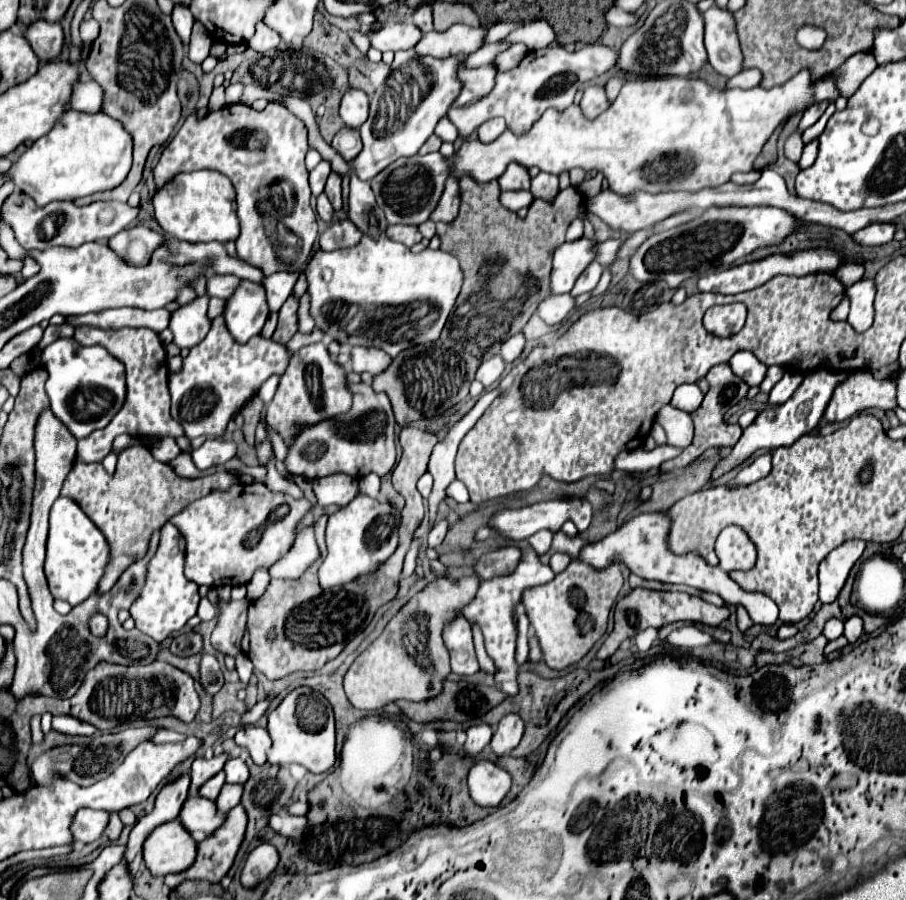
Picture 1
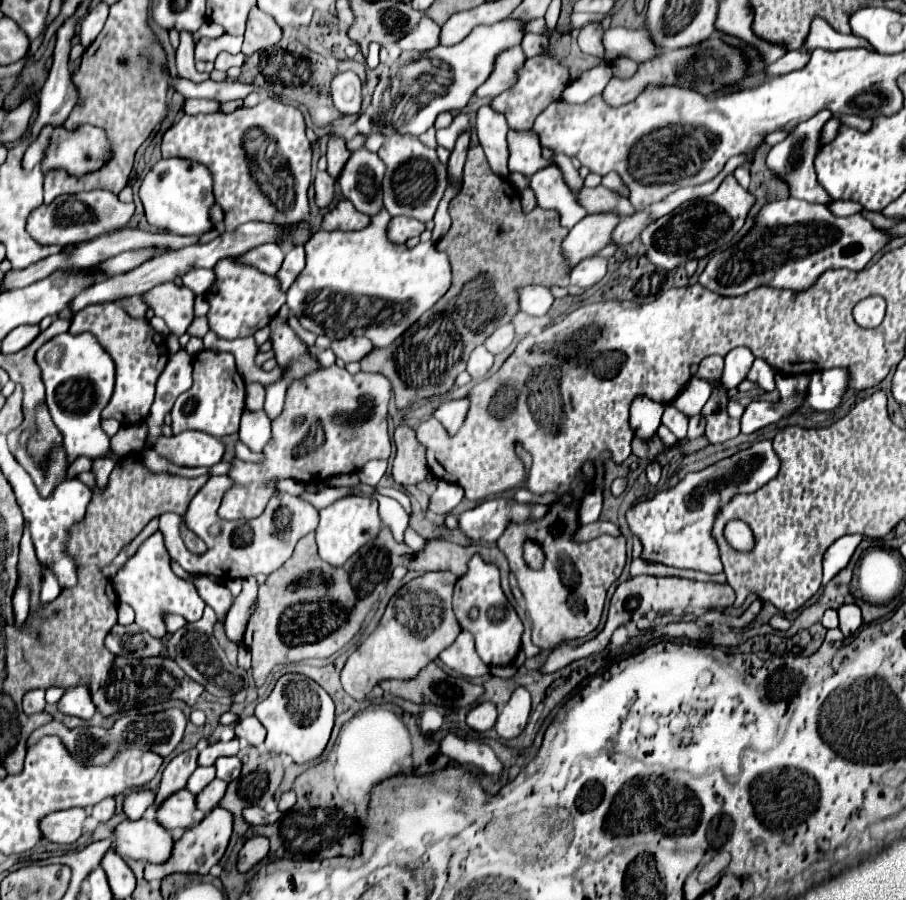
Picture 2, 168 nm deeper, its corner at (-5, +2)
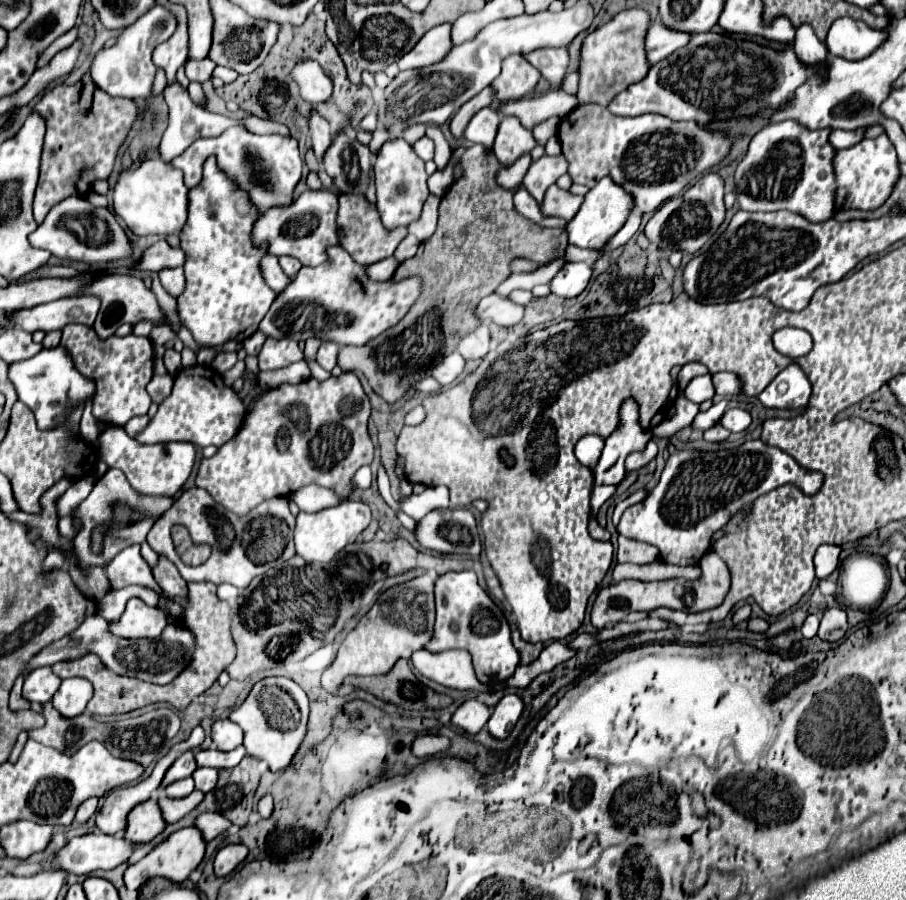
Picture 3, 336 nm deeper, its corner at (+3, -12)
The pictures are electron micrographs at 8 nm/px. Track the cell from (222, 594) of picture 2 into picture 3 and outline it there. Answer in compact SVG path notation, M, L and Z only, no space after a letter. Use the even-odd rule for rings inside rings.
M163 556L159 558L159 566L153 570L153 576L167 596L171 596L171 598L173 596L179 596L179 598L185 596L187 582L181 578L177 568L167 558L163 558Z

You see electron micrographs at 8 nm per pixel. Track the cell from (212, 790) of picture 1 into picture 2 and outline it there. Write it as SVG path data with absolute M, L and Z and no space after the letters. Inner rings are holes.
M197 766L195 772L189 776L185 788L187 788L191 794L197 794L197 790L203 790L213 778L215 778L213 766Z

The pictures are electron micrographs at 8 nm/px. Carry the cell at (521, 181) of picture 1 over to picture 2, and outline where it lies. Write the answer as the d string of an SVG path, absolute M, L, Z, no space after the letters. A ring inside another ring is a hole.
M509 130L509 170L533 176L537 170L553 162L541 156L541 144L535 130Z

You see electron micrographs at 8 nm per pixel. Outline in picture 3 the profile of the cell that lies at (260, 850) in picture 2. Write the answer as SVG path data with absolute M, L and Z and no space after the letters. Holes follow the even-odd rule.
M229 844L225 848L219 850L219 854L215 856L215 876L229 876L249 854L249 848L245 848L243 844Z

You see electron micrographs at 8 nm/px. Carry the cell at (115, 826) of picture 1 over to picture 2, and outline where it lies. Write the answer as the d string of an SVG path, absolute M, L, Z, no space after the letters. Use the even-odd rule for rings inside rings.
M105 798L105 800L101 800L99 804L93 806L91 816L93 816L97 822L105 822L105 820L109 820L109 818L113 816L113 812L115 812L115 800L113 800L113 798Z

